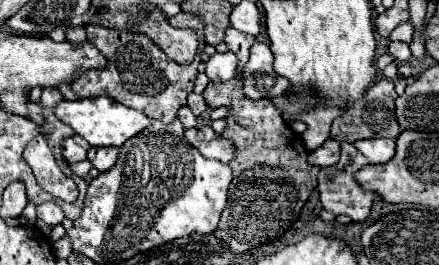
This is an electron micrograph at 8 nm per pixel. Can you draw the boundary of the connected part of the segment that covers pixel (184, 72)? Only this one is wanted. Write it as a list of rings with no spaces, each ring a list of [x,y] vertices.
[[[85,25],[87,41],[95,45],[101,55],[107,59],[107,65],[101,69],[89,69],[81,79],[73,81],[71,87],[79,97],[111,97],[127,107],[143,111],[151,119],[171,123],[181,105],[185,105],[187,95],[193,91],[193,81],[197,77],[197,67],[201,63],[201,53],[206,46],[203,41],[203,25],[179,25],[189,27],[199,35],[199,46],[193,63],[179,65],[169,59],[147,35],[137,35],[129,31],[109,29],[103,25]]]

